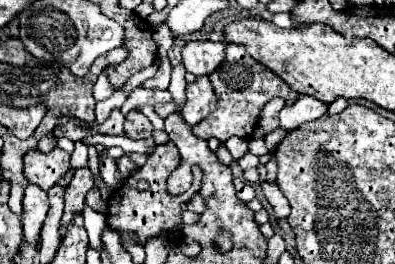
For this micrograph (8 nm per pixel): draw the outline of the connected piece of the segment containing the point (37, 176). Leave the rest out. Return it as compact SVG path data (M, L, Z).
M58 146L48 154L40 150L28 150L24 156L24 176L30 184L38 184L42 190L50 190L68 170L70 154Z

